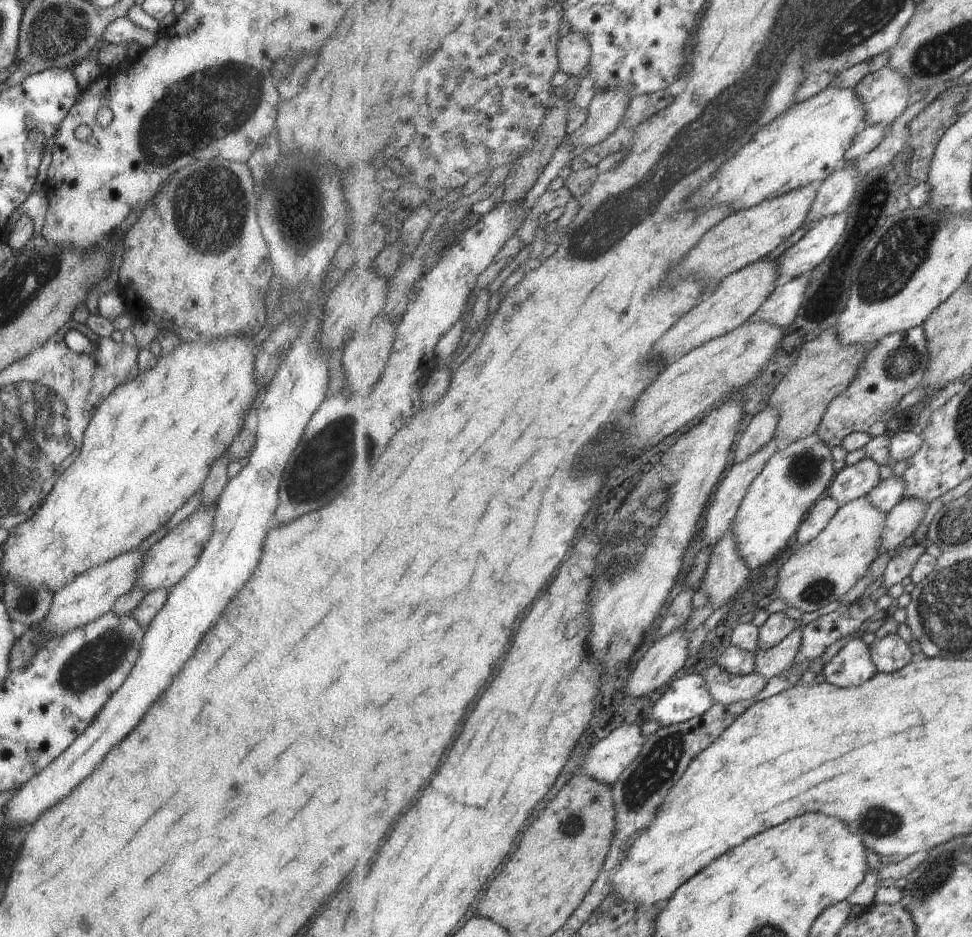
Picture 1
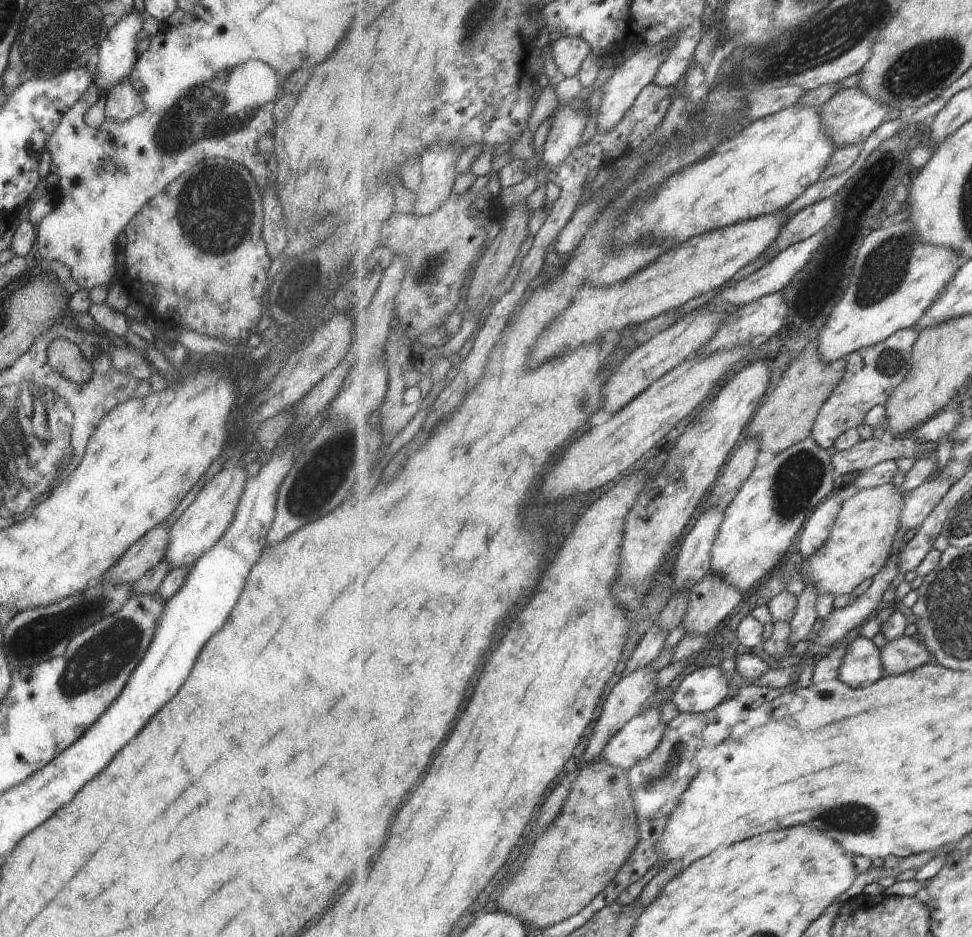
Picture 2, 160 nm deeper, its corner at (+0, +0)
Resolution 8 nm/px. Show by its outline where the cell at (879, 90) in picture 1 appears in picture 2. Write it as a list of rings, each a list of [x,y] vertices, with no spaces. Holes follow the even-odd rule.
[[[859,87],[840,90],[831,100],[823,103],[819,108],[823,124],[826,126],[826,133],[837,148],[860,146],[866,139],[870,138],[873,131],[877,131],[885,123],[887,114],[893,111],[890,107],[873,100]]]

